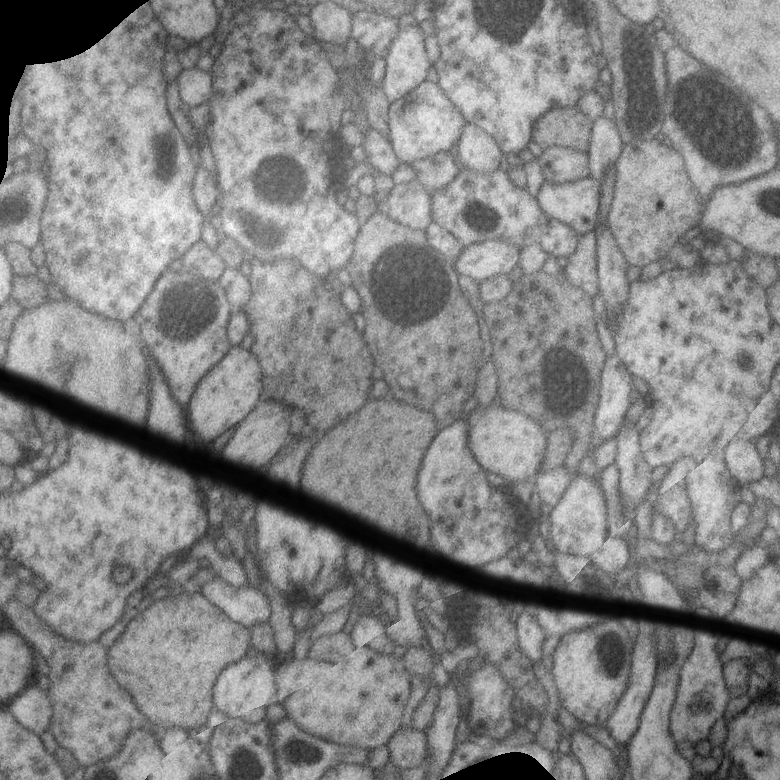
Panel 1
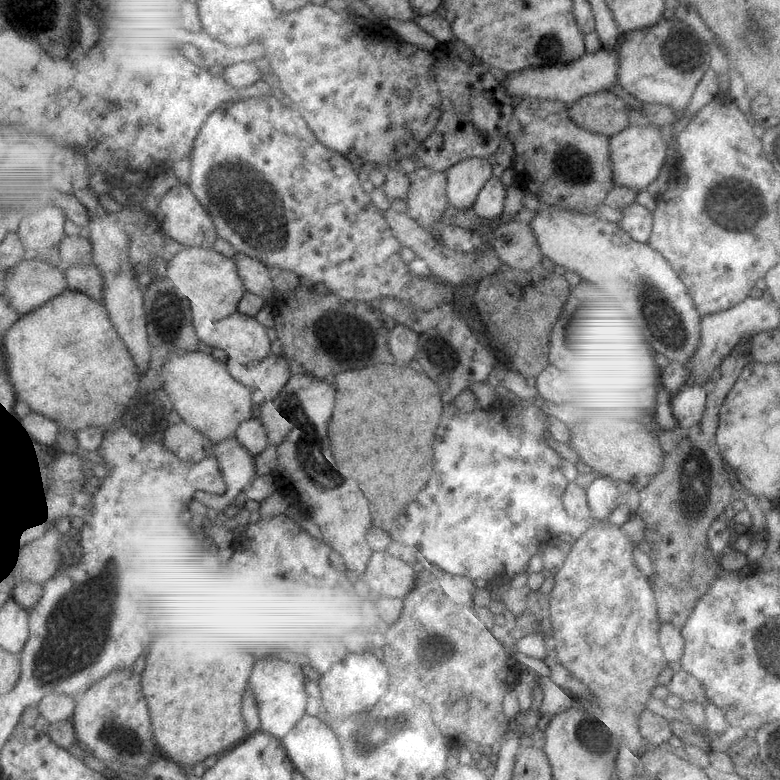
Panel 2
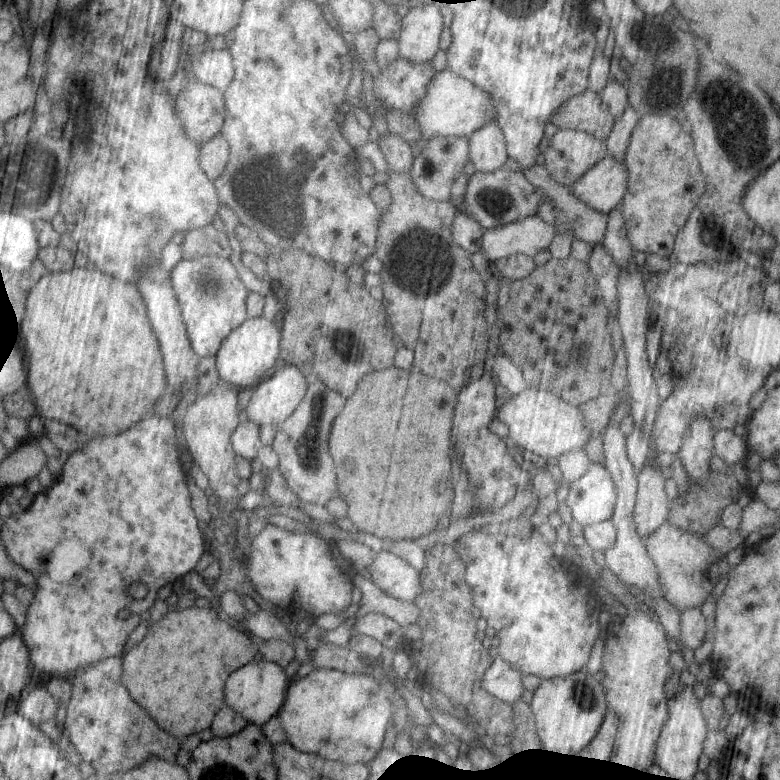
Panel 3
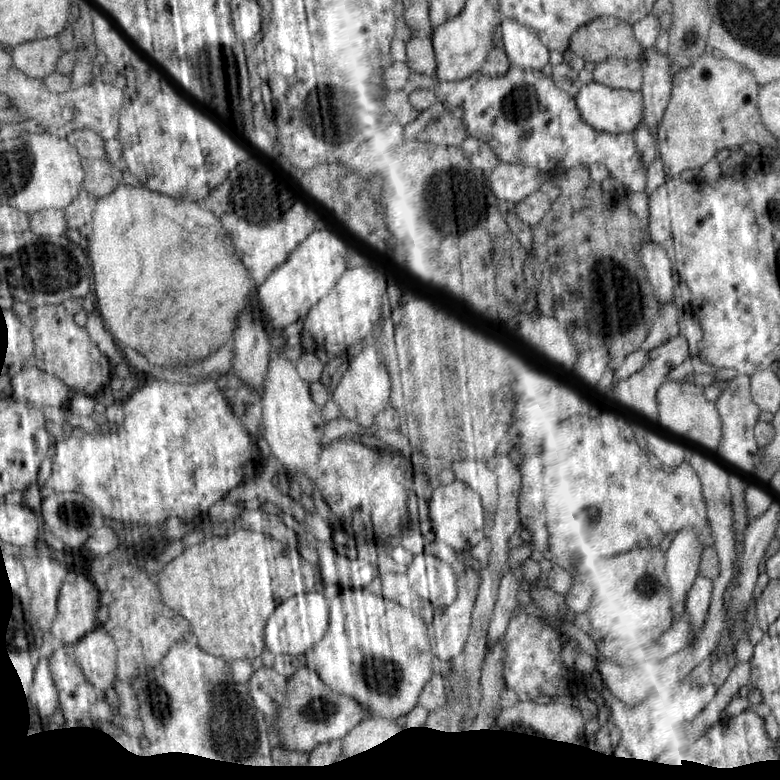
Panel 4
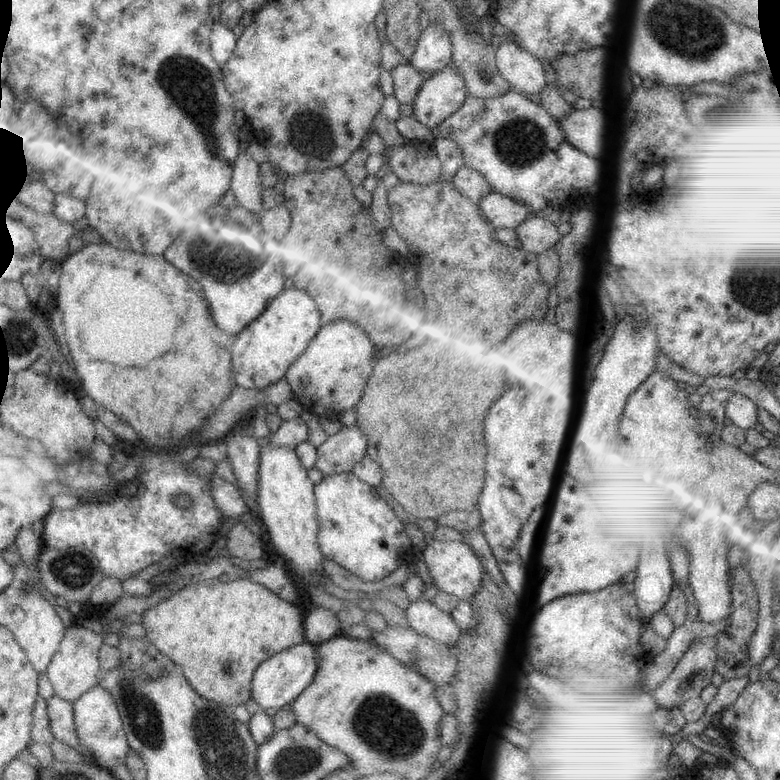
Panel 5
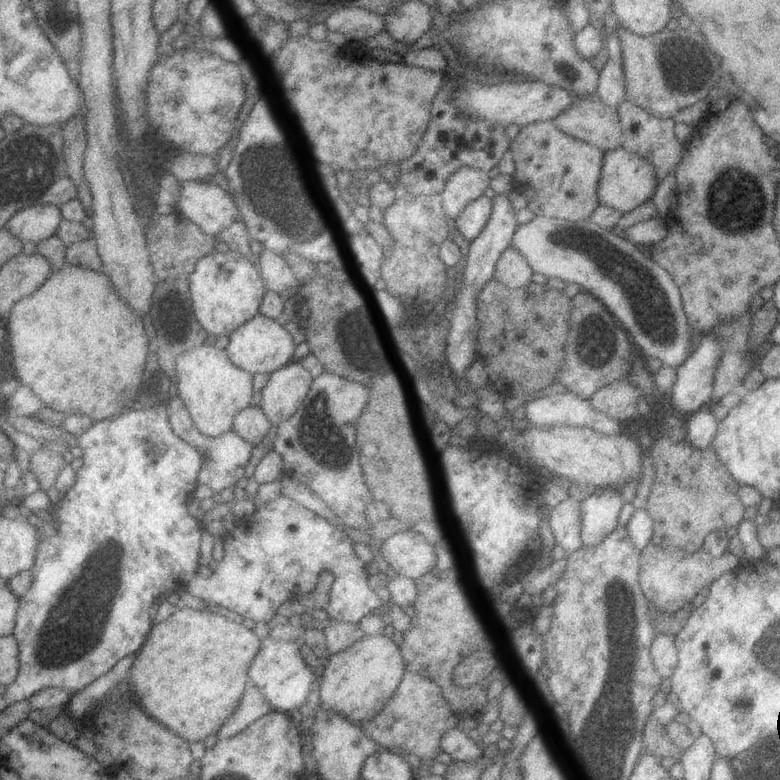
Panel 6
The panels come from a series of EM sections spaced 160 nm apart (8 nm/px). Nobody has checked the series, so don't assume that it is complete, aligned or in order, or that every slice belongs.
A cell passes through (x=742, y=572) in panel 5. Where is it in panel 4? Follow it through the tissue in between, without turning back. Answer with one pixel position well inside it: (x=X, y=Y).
(x=776, y=593)

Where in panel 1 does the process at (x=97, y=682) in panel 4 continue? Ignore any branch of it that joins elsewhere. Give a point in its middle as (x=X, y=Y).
(x=33, y=710)

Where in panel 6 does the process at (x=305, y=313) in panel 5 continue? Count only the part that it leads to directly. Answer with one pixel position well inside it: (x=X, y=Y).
(x=261, y=346)

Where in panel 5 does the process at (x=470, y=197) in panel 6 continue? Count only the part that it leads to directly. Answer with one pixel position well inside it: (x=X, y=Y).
(x=523, y=73)

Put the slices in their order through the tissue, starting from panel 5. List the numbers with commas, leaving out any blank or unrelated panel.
5, 4, 1, 3, 6, 2

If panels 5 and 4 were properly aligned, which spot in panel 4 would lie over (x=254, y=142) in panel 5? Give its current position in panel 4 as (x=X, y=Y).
(x=274, y=123)

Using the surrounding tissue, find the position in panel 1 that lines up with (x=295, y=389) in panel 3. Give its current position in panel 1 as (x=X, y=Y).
(x=271, y=431)

